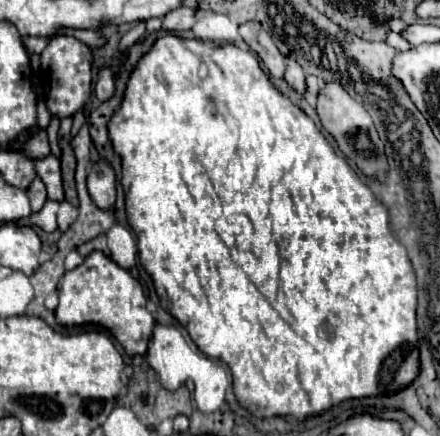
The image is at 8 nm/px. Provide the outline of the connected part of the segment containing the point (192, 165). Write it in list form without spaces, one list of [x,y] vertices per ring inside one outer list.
[[[176,34],[158,38],[130,72],[120,108],[108,122],[108,136],[114,152],[122,160],[126,214],[137,241],[139,262],[152,276],[160,304],[188,330],[202,354],[230,366],[236,398],[250,414],[260,418],[280,414],[288,420],[298,420],[320,414],[348,398],[392,394],[418,376],[416,276],[406,248],[388,228],[386,206],[358,178],[348,162],[334,152],[312,118],[270,82],[252,52],[234,44],[214,46],[198,38],[182,38]]]

